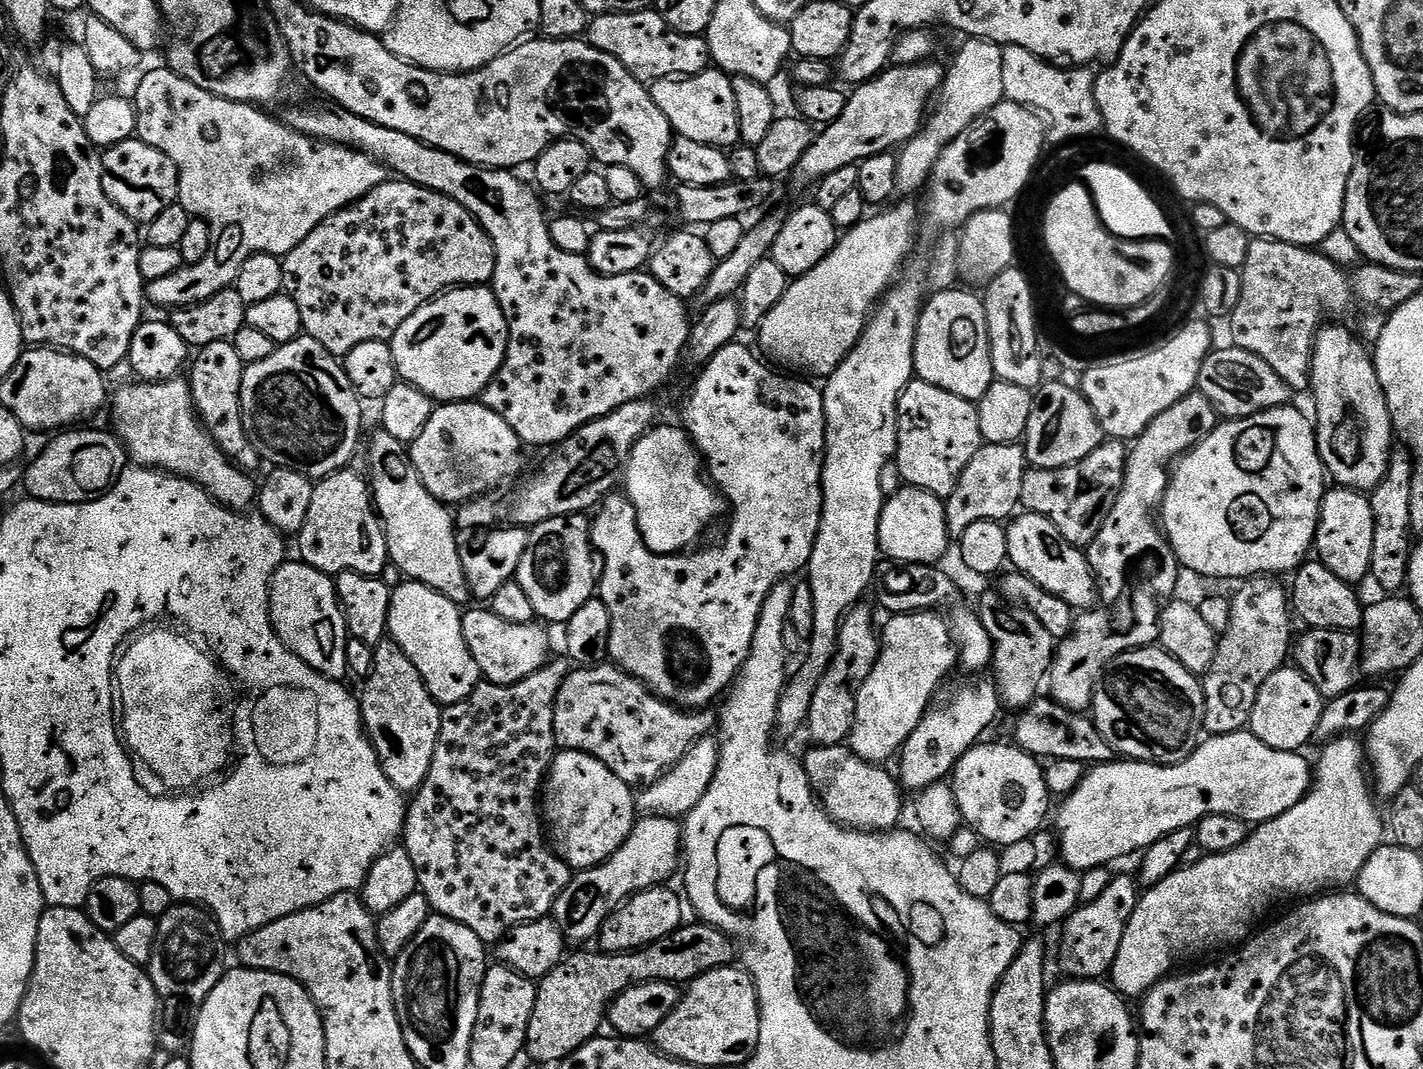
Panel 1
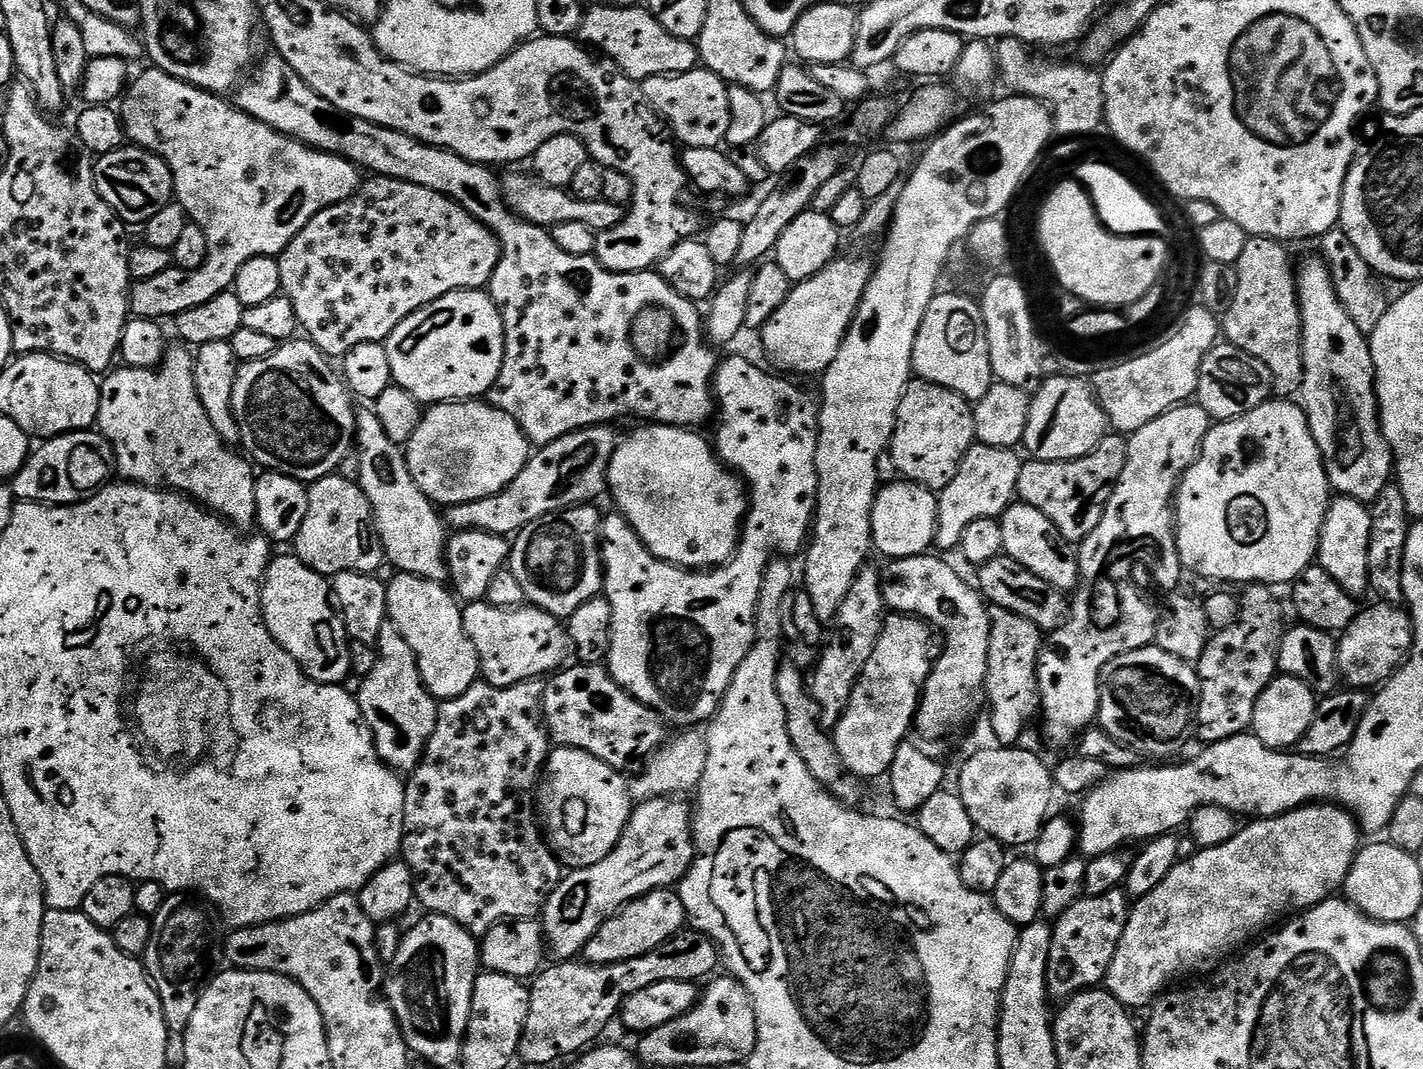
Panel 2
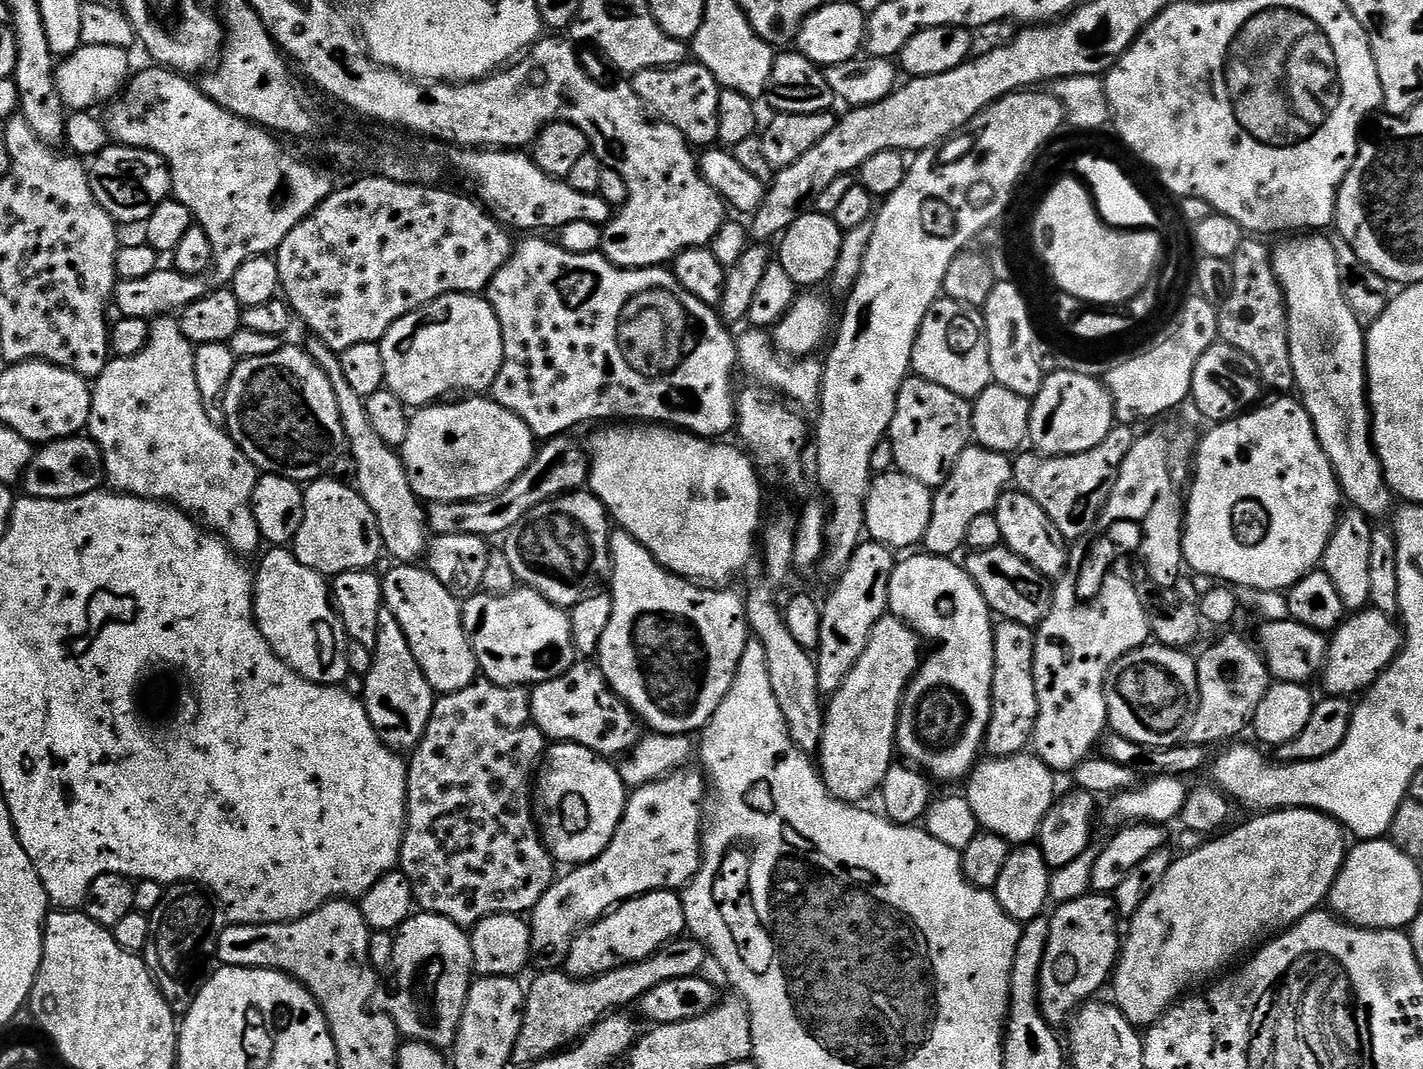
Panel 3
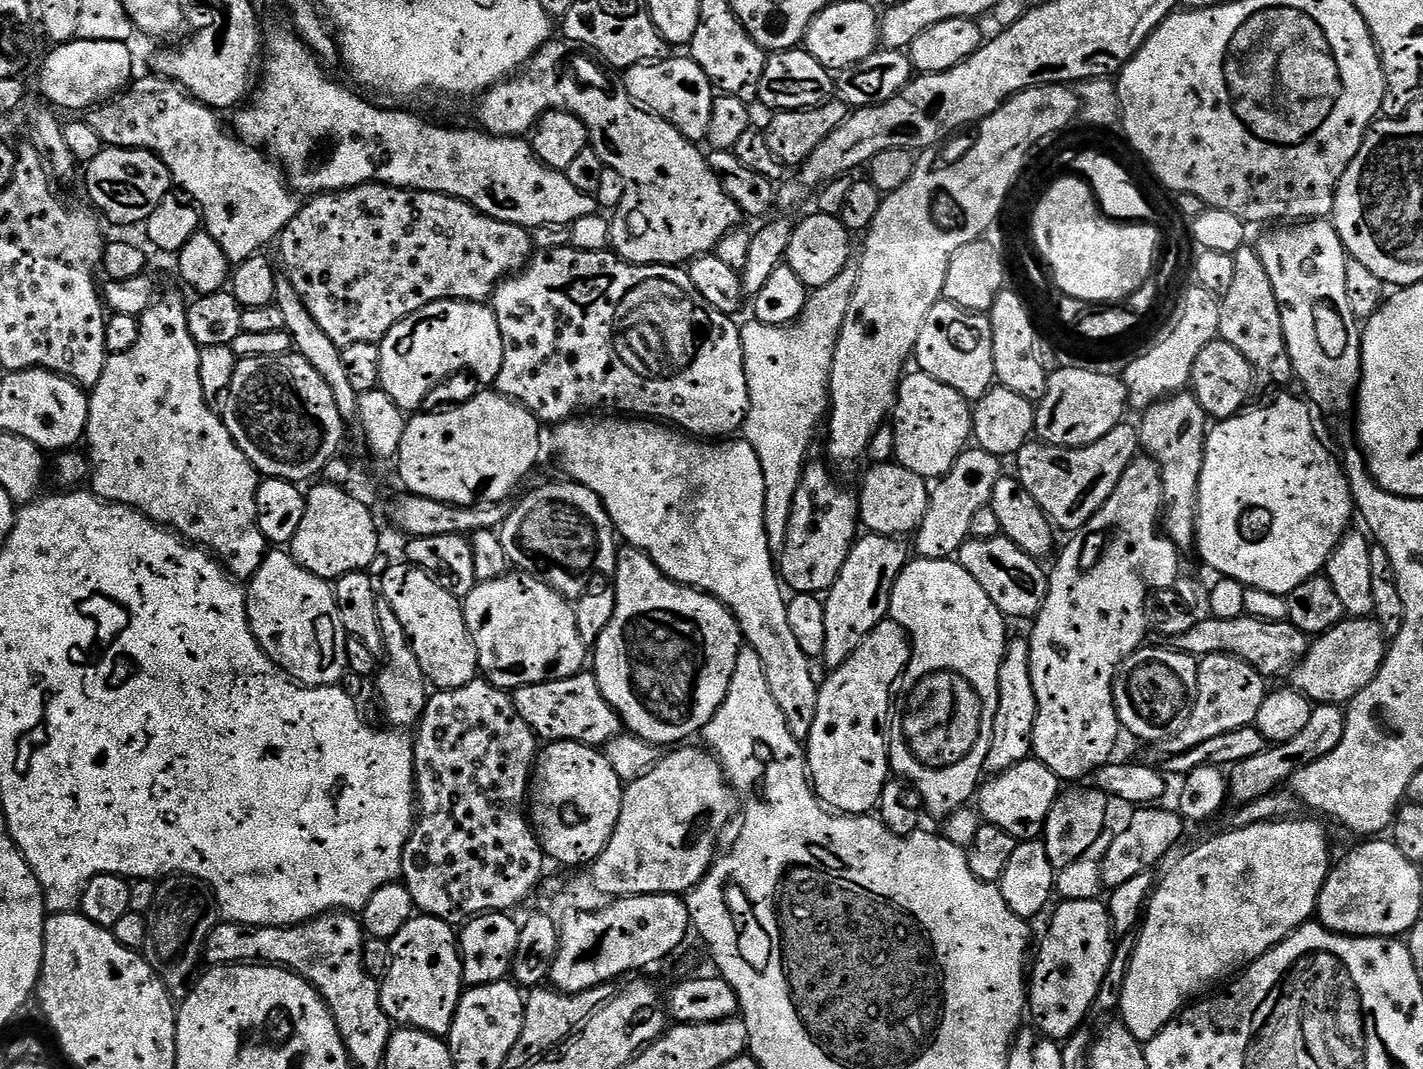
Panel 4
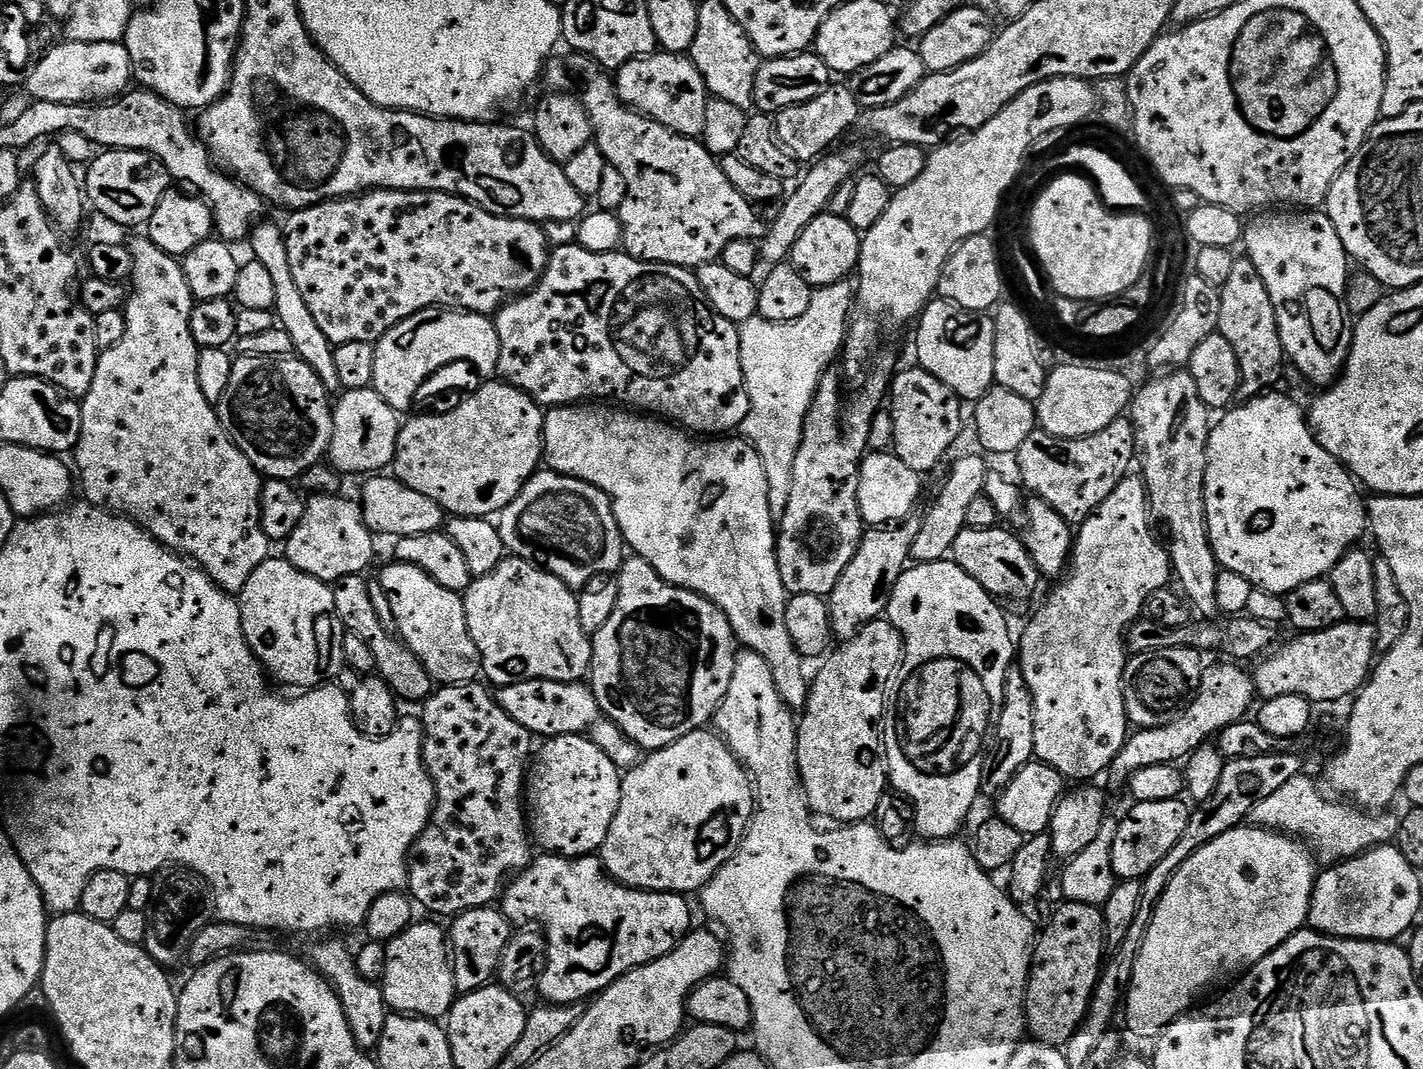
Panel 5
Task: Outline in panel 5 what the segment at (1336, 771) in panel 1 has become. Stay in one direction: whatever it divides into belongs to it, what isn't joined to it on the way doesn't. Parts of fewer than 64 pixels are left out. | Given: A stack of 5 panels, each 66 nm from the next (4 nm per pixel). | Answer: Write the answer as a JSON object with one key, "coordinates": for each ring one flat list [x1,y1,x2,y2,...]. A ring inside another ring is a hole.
{"coordinates":[[1255,826,1232,828,1186,858,1178,874,1170,878,1170,886,1166,886,1146,930,1138,962,1134,962,1134,974,1122,1004,1122,1016,1128,1019,1129,1030,1136,1036,1159,1037,1172,1021,1193,1007,1192,1000,1215,984,1247,972,1301,931,1308,922,1318,875,1315,859,1311,847,1299,839]]}

